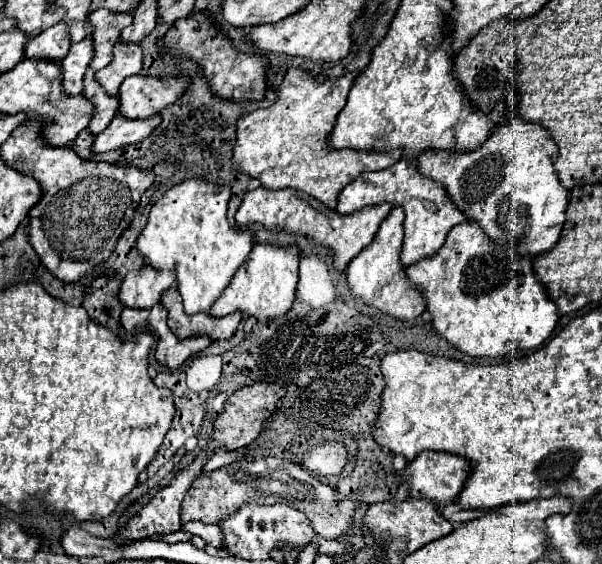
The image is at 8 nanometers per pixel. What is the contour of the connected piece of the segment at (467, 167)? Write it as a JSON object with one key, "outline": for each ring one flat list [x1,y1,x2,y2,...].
{"outline":[[512,118,508,124,498,126,496,132,476,150,426,150,418,156,420,170,442,182,460,210,468,220,476,220,494,242,518,242,522,254,536,258,542,250,550,250,558,242,562,222,566,220,566,206,570,190,560,182,554,168,554,158,558,156,558,146,544,126,536,122,526,122,522,118]]}

